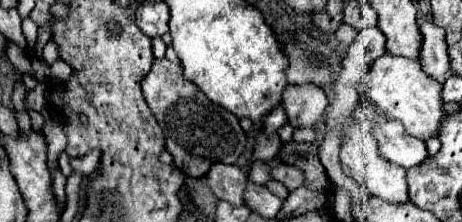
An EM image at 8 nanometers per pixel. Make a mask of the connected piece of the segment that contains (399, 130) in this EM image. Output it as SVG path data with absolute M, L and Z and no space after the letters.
M364 95L360 97L360 103L354 109L354 117L358 121L372 121L376 125L376 129L372 133L376 133L380 157L384 157L404 169L420 165L428 157L424 141L420 141L420 139L416 141L416 137L412 137L404 131L400 121L380 113L376 109L376 105L372 105L372 101L368 101L368 97L364 97Z

